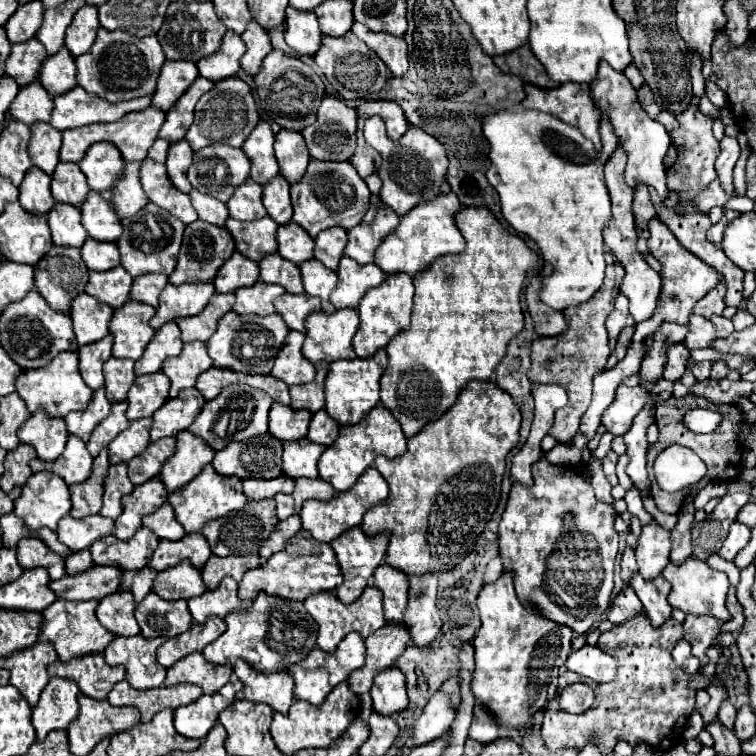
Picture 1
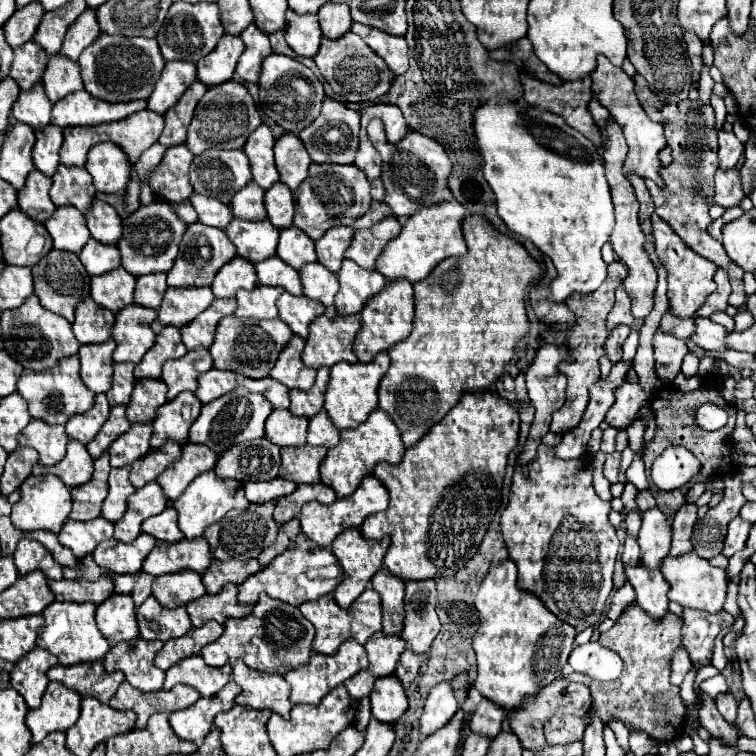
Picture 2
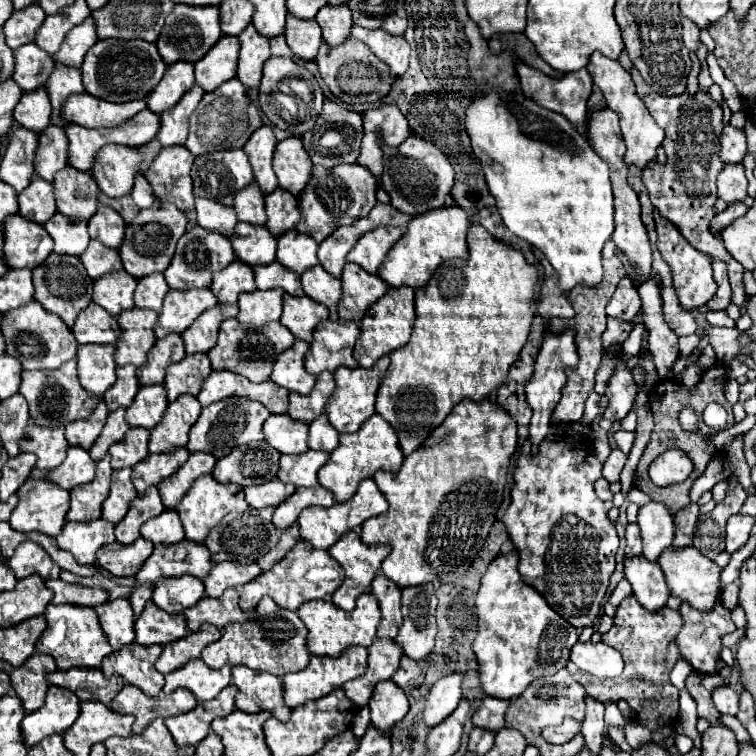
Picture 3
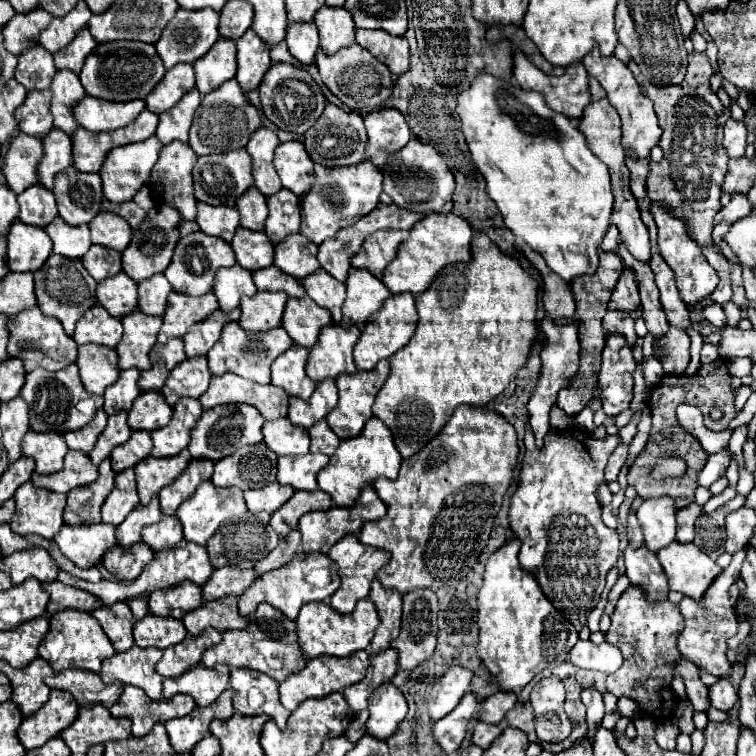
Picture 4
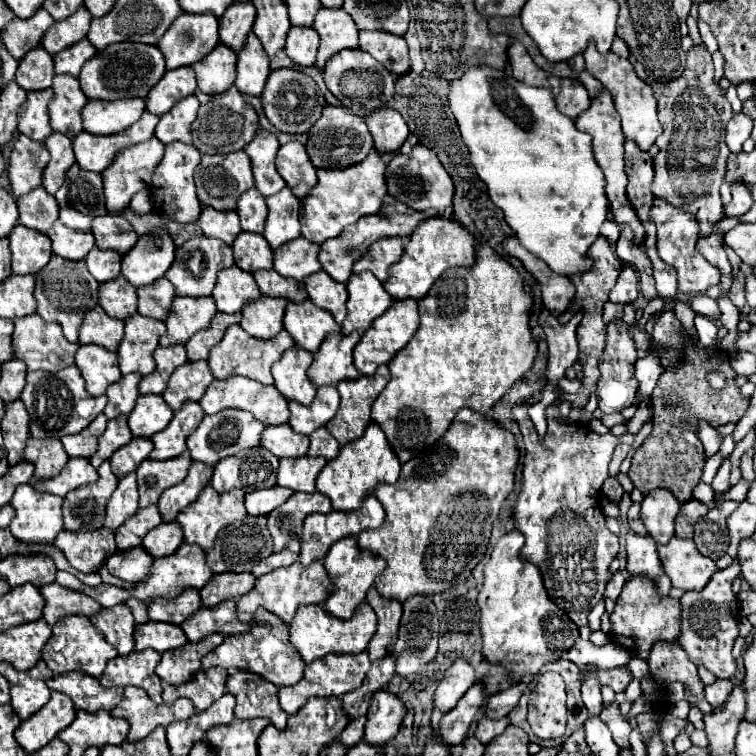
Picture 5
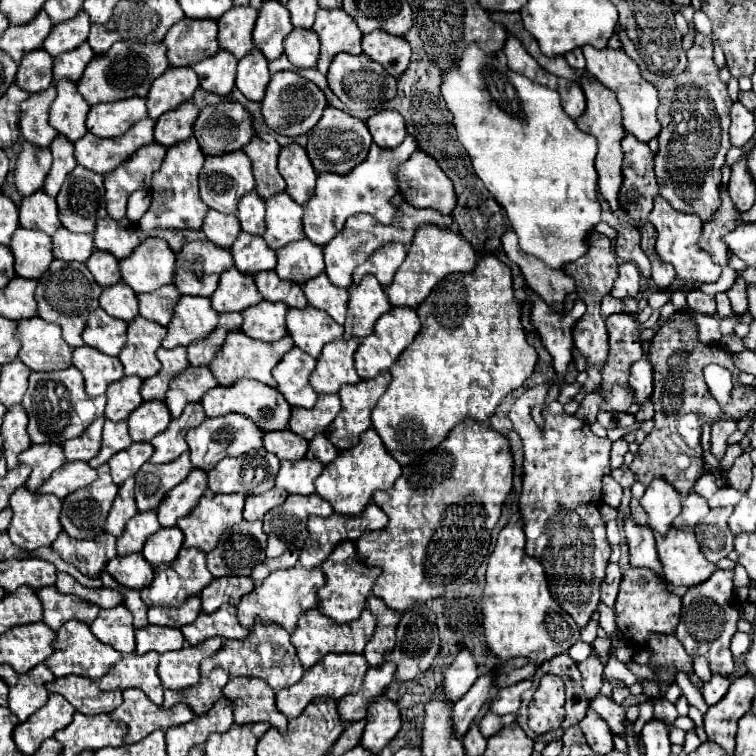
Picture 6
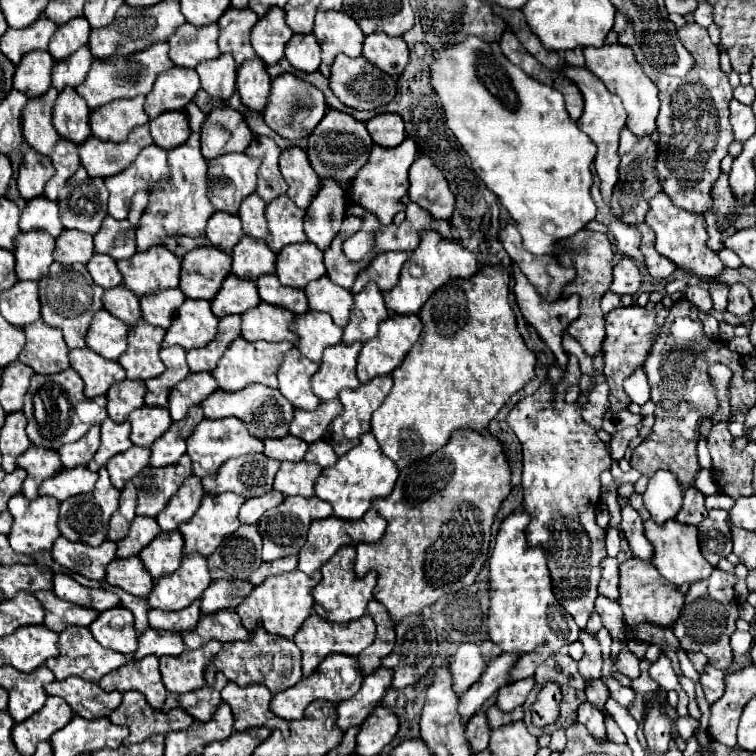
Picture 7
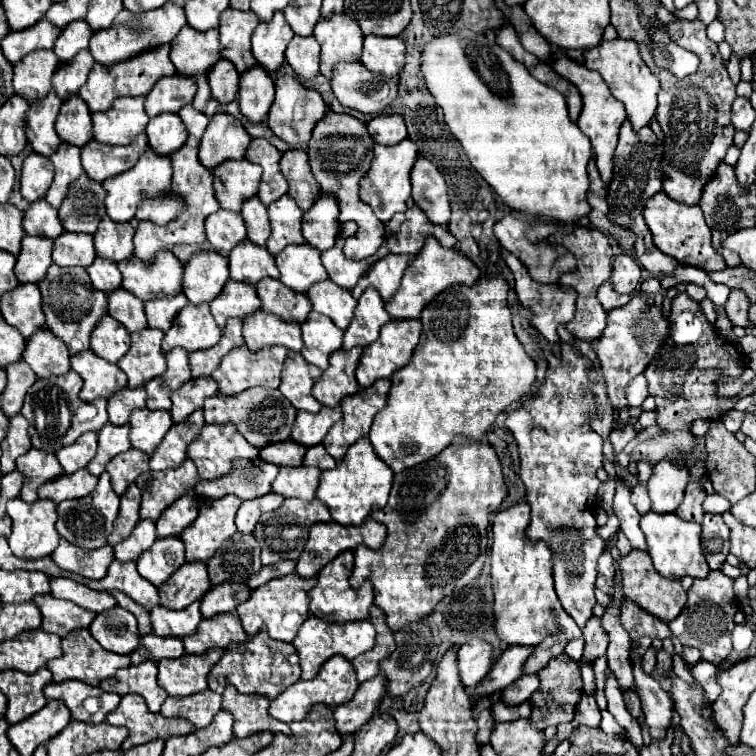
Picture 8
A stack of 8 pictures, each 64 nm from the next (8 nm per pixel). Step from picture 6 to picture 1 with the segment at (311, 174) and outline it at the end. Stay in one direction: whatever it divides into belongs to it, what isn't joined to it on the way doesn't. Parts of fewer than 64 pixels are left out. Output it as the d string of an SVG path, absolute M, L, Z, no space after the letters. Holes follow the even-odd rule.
M280 130L276 134L276 160L280 166L280 174L290 182L298 182L308 166L310 154L308 148L304 144L304 138L300 132L288 132L288 130Z

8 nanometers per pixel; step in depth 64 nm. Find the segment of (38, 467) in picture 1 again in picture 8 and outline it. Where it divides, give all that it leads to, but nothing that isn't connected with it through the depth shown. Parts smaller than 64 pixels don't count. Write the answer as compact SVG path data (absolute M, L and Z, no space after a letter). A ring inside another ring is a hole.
M84 468L84 470L72 472L72 476L62 474L56 480L50 480L48 484L42 484L42 488L38 490L38 496L60 504L62 500L88 496L96 488L96 484L98 484L98 476L92 476Z

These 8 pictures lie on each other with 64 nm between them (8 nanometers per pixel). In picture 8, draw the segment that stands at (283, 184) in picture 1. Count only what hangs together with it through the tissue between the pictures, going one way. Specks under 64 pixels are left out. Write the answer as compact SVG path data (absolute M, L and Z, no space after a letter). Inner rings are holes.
M288 194L268 206L272 234L266 242L266 248L270 254L276 256L290 244L306 242L302 236L302 214L304 212L296 206L296 202Z

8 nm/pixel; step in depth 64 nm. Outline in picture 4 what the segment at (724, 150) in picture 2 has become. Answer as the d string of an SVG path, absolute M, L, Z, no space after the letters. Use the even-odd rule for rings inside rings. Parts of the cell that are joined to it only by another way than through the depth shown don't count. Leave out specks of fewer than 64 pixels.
M730 118L728 124L724 126L724 148L730 158L744 156L746 136L748 136L748 130L746 130L744 122L736 122Z

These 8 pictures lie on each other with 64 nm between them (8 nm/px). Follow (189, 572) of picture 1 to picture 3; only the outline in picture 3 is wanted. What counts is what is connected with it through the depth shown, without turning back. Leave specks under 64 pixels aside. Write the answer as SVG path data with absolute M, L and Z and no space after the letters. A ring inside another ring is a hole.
M178 576L176 580L160 580L154 584L154 604L168 614L184 612L204 598L204 584L196 576Z

